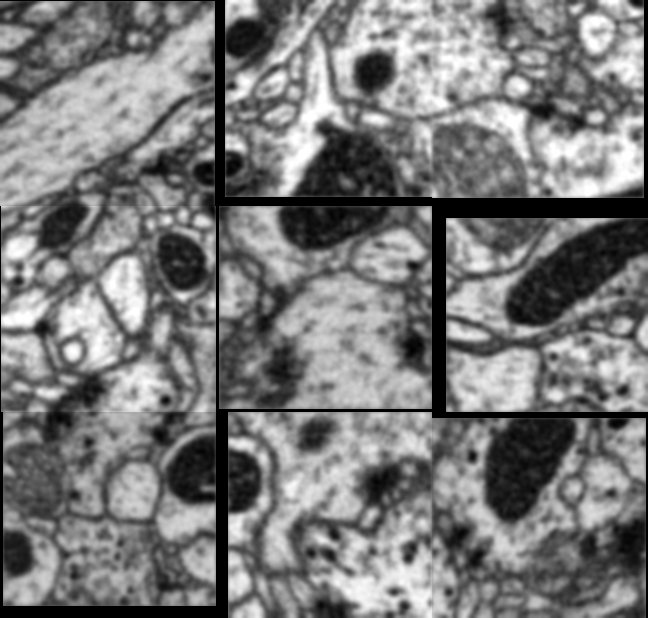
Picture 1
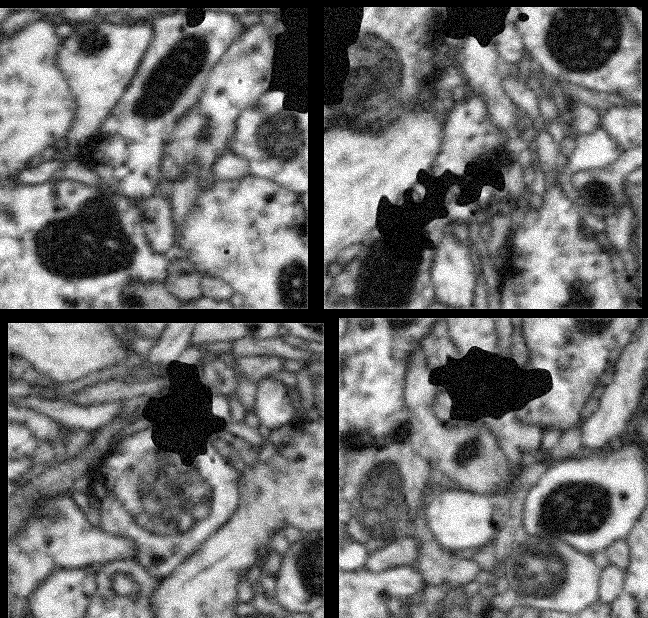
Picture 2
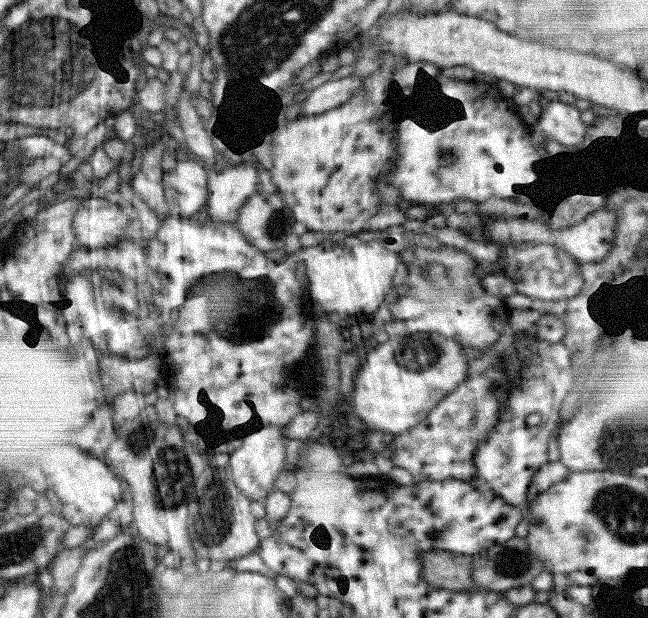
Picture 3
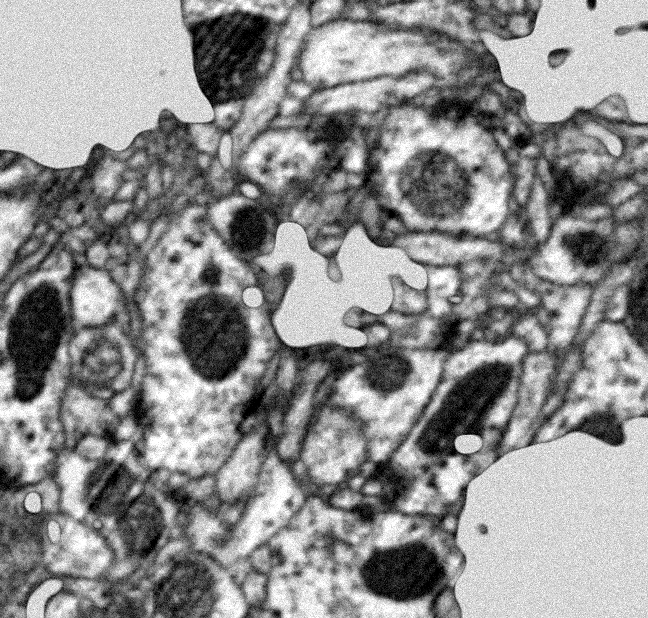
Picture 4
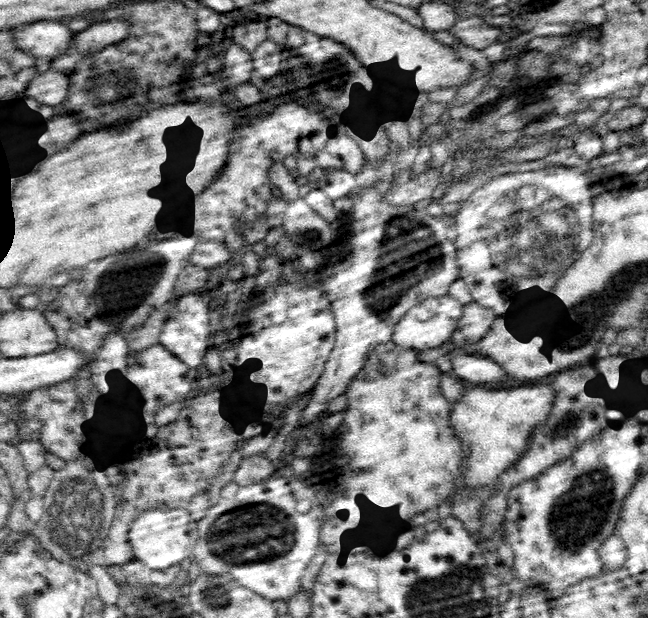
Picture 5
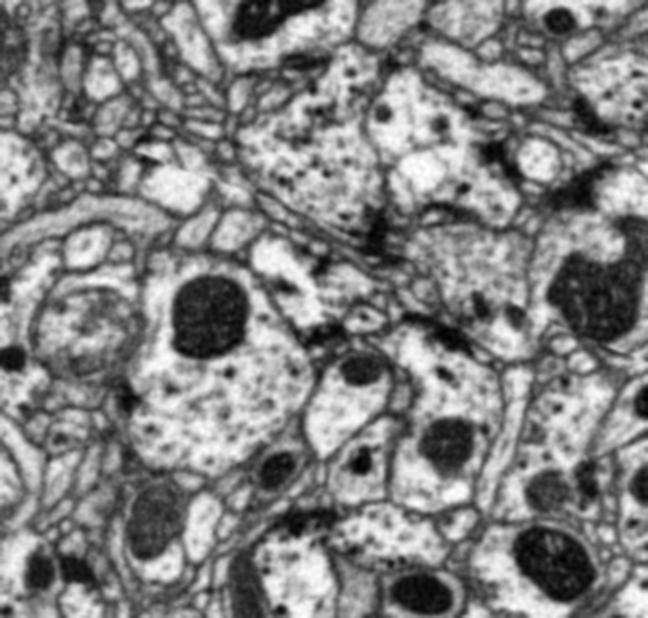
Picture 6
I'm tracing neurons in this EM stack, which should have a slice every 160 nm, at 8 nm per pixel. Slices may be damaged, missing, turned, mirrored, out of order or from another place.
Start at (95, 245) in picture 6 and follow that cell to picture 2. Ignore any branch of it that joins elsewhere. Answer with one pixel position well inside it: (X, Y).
(453, 272)

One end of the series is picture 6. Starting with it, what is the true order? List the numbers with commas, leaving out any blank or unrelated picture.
6, 3, 4, 2, 5, 1

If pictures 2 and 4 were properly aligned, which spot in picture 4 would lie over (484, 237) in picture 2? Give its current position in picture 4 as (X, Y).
(128, 273)

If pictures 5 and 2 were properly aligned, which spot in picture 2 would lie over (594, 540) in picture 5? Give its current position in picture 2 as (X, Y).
(229, 156)

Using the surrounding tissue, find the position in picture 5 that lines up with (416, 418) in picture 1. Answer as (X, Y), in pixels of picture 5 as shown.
(449, 480)

